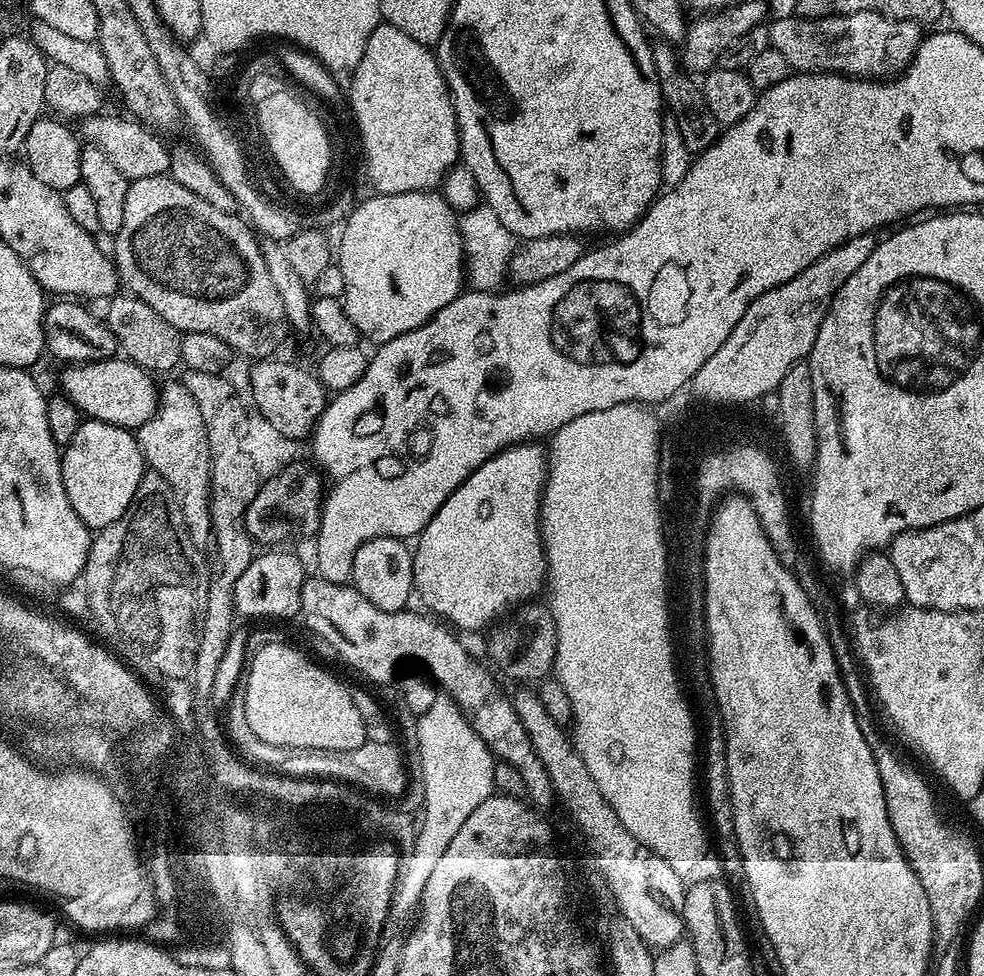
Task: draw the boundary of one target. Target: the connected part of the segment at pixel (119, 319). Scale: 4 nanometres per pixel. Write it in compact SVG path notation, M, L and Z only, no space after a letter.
M117 294L107 301L108 316L106 323L109 330L114 334L116 347L127 359L133 360L138 366L142 366L146 371L159 374L168 372L175 364L181 363L180 358L180 338L181 333L154 306L146 306L131 294Z

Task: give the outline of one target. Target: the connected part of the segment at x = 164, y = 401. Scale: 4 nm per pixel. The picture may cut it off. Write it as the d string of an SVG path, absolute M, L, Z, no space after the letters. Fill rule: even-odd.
M176 380L168 385L161 387L158 392L158 407L152 417L148 419L146 423L143 424L138 429L135 429L134 435L138 446L140 447L140 452L144 455L144 463L147 465L151 471L162 474L162 478L166 478L166 482L170 482L171 490L175 494L175 497L178 498L179 505L182 509L182 518L185 519L187 524L187 533L190 534L190 540L193 544L193 547L198 550L204 550L200 548L209 547L212 544L212 523L210 522L210 512L209 512L209 492L212 489L212 467L210 466L210 446L209 439L206 436L205 423L202 420L202 412L198 409L197 402L194 401L194 398L191 397L190 392L186 390L184 384L181 381Z

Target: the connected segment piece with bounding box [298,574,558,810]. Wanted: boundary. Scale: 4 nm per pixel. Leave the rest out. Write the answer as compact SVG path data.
M312 574L302 586L298 616L304 619L305 626L314 635L321 636L350 667L357 668L366 679L376 684L386 683L395 674L399 660L417 660L424 664L423 671L443 689L448 699L455 700L468 725L475 730L478 738L482 738L482 742L486 742L493 757L514 766L514 770L522 774L528 791L527 799L540 810L545 810L552 803L555 805L558 799L550 776L531 746L513 701L508 696L504 697L495 678L464 649L458 637L447 632L450 630L443 623L412 611L387 612L371 604L357 588L326 582L326 578Z

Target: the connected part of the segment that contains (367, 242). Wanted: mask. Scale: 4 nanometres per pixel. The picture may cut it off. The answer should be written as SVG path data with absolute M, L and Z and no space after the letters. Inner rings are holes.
M435 191L406 194L372 194L369 200L357 203L342 224L344 233L338 240L338 263L345 275L342 297L350 322L358 326L361 337L372 346L379 346L406 334L430 320L442 306L454 302L466 284L464 243L460 237L457 213Z

